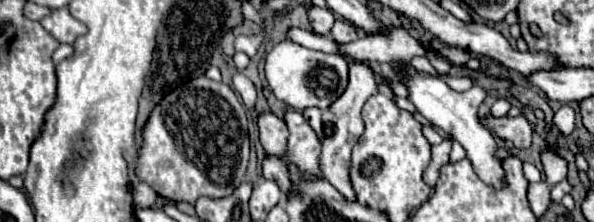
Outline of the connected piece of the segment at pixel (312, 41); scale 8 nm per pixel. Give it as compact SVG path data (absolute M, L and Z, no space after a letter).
M290 27L288 29L288 37L308 49L322 49L322 51L328 51L328 53L338 53L336 45L330 41L330 39L324 39L316 33L308 33L304 29L298 29L298 27Z

